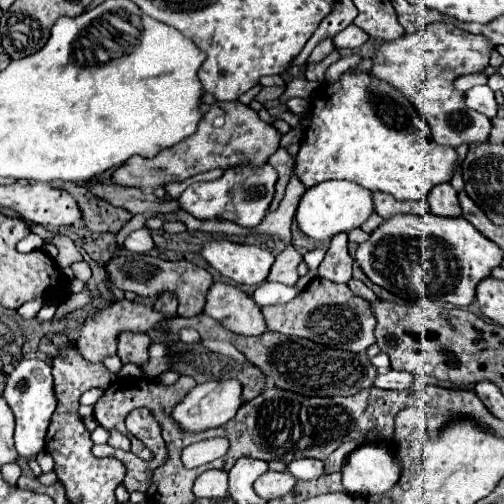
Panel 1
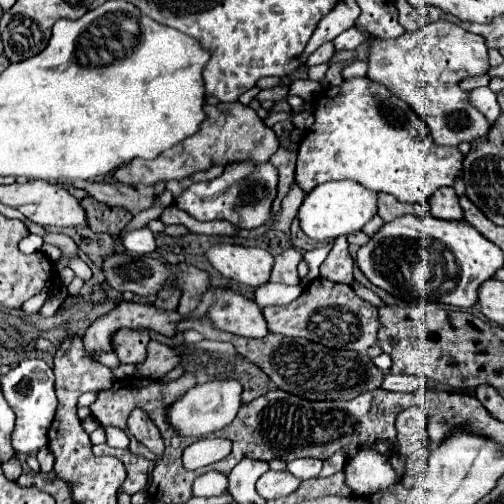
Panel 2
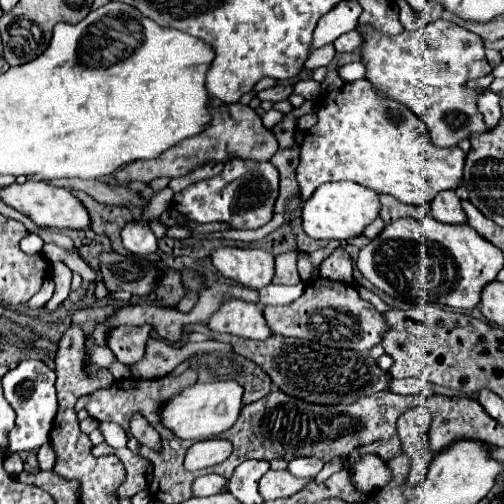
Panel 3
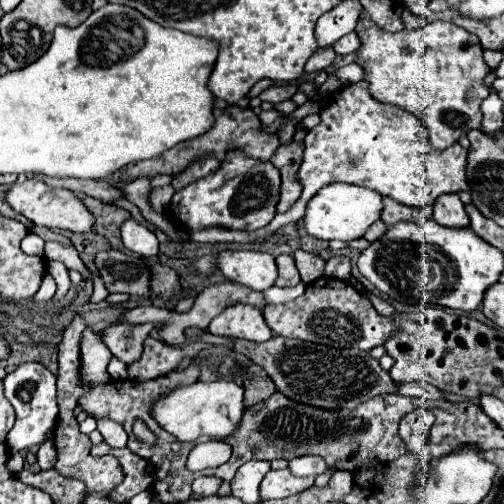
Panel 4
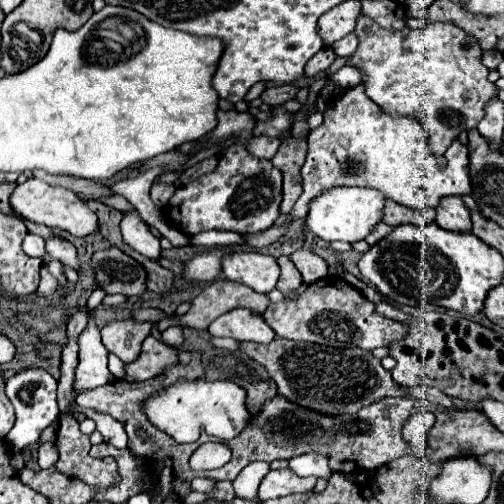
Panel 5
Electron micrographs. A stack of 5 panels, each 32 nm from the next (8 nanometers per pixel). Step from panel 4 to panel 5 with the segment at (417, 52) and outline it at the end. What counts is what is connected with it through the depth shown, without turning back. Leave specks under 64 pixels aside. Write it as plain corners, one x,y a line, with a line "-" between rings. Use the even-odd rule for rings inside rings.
360,14
354,34
358,36
358,48
350,56
350,66
360,68
362,84
372,102
376,102
390,116
410,116
416,118
428,132
428,146
436,158
442,158
452,140
458,138
462,130
472,130
484,118
484,106
490,98
498,96
498,88
488,80
488,68
480,64
482,48
464,30
452,24
426,24
424,28
412,30
386,30
370,16

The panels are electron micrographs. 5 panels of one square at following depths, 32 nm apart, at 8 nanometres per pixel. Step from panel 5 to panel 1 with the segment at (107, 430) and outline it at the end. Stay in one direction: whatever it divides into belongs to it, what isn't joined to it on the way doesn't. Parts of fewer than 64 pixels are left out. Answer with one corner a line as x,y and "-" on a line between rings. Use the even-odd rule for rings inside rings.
110,430
108,434
110,434
110,436
108,436
108,444
110,444
110,446
122,448
122,450
130,450
130,440
128,440
126,434
122,434
122,432
118,432
118,430

